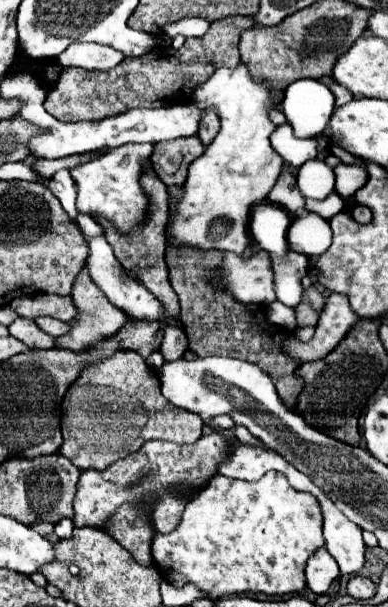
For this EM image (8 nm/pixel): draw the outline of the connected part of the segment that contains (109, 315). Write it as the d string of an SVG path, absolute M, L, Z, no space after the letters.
M85 267L79 271L79 275L73 283L71 297L79 311L79 317L77 317L77 321L73 321L71 331L67 335L57 337L57 347L61 347L61 349L75 351L75 353L87 351L95 347L99 341L115 335L127 323L127 315L121 309L113 307L109 303L109 299L105 299L101 289L93 283L93 279L89 279L89 271L85 271Z

